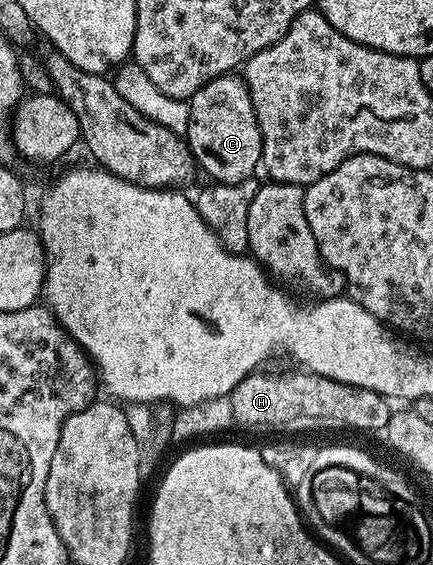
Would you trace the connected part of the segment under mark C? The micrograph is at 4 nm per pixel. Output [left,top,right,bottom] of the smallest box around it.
[185,85,263,183]

